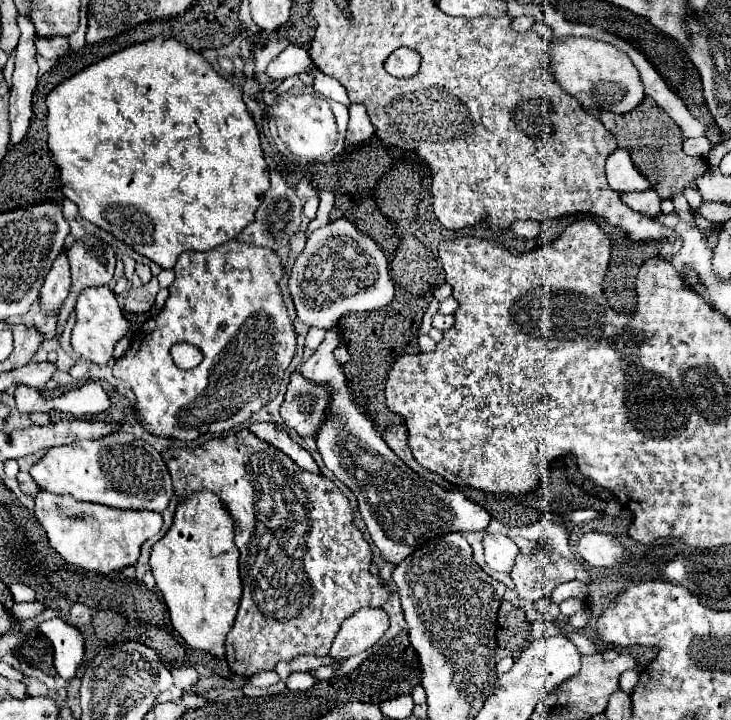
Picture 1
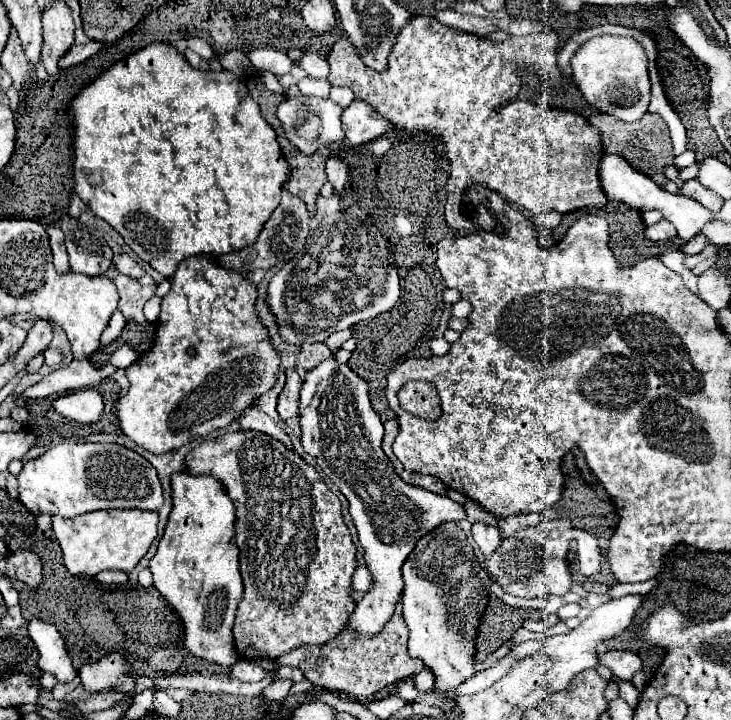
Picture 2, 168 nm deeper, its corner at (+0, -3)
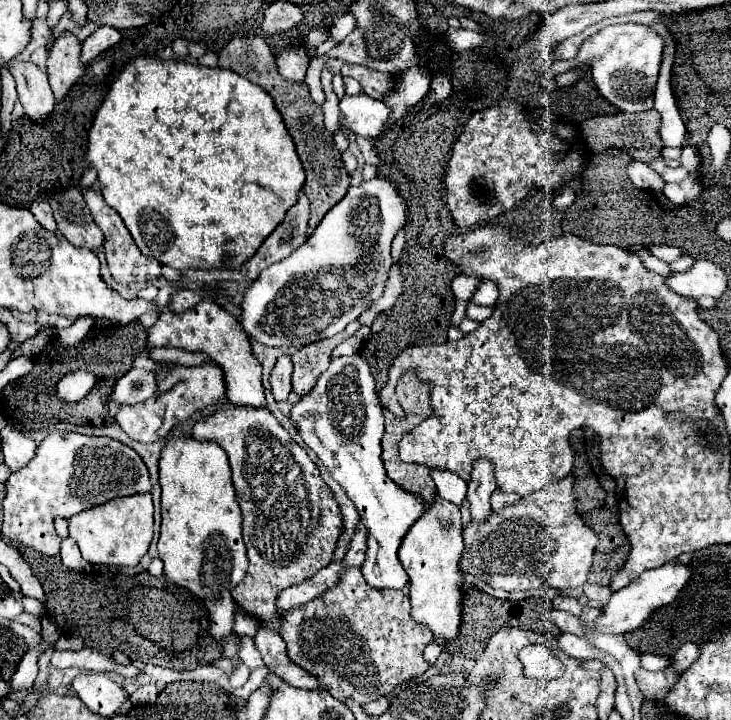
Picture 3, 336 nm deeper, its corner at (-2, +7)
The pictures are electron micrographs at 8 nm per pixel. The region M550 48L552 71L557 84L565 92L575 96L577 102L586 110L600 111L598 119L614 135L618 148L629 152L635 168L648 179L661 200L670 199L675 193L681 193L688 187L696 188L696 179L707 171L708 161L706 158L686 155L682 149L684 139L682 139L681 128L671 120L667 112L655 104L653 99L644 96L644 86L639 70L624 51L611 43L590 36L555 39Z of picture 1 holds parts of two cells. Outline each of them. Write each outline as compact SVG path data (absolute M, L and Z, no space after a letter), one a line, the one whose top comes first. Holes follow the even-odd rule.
M590 36L554 40L551 44L552 71L557 84L575 96L586 110L610 111L618 115L630 113L644 98L639 70L629 56L617 46Z
M647 96L630 113L618 115L610 111L600 111L598 119L614 135L618 148L629 152L635 168L648 179L661 200L670 199L675 193L681 193L688 187L696 188L696 179L708 169L706 158L686 155L682 149L684 139L681 128Z

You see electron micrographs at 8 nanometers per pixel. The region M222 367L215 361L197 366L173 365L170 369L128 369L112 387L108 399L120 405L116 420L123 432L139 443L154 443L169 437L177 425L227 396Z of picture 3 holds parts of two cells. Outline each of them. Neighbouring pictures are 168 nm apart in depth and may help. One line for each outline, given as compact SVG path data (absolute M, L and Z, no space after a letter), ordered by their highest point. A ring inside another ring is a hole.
M215 361L197 366L173 365L170 369L158 368L158 390L146 402L139 405L120 405L116 420L123 432L139 443L154 443L169 437L177 425L195 413L223 400L227 396L222 367Z
M131 368L114 383L108 399L115 400L119 405L139 405L154 396L156 390L157 371Z

